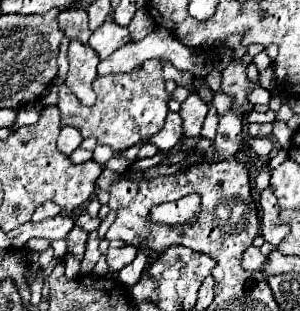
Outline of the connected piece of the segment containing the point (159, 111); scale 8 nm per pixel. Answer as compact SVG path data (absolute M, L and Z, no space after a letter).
M146 60L130 72L98 76L94 80L98 100L94 106L84 106L66 84L58 88L58 108L62 114L62 126L74 126L84 138L94 136L98 144L106 144L112 150L124 150L140 142L148 142L158 130L162 130L170 94L164 88L160 60Z

